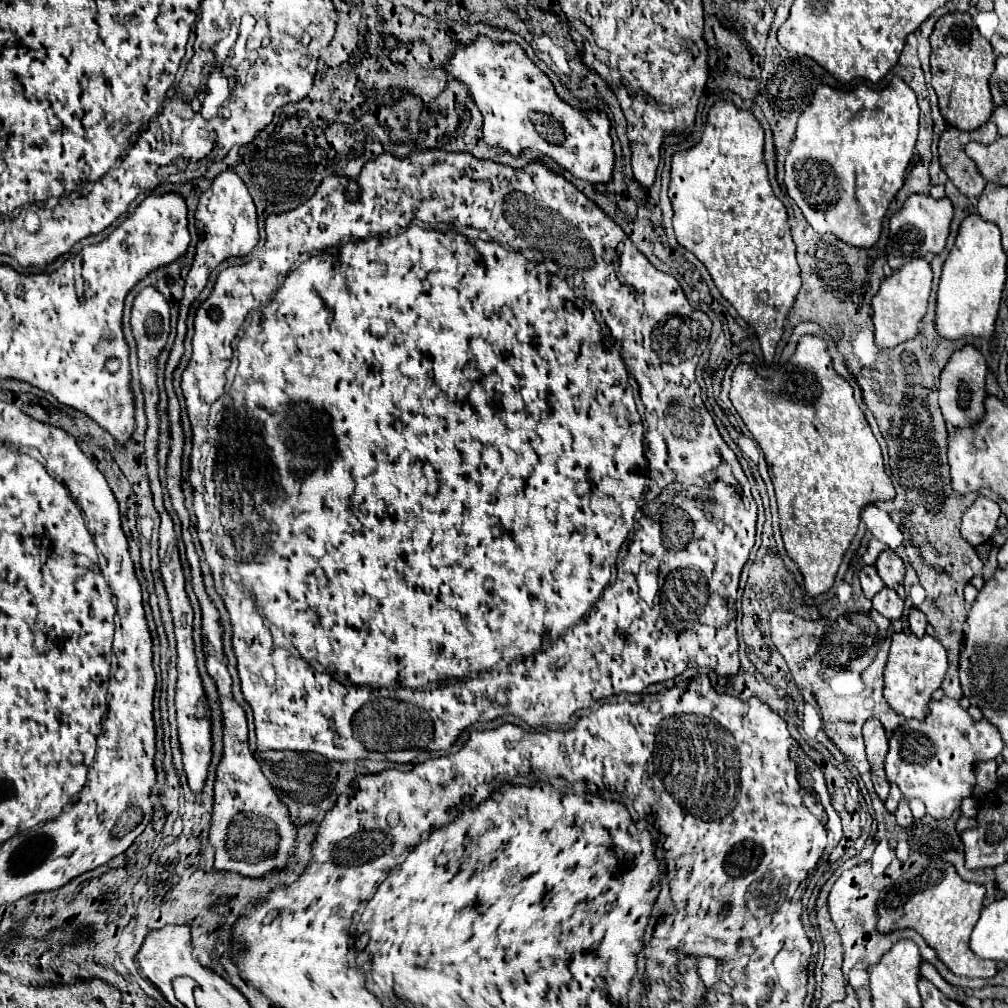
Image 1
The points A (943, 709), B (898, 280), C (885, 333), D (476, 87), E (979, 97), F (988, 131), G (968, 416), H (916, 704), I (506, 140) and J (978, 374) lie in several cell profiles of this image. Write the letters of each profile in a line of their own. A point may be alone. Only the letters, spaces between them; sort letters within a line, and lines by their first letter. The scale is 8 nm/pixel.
A
B C
D I
E
F
G J
H

